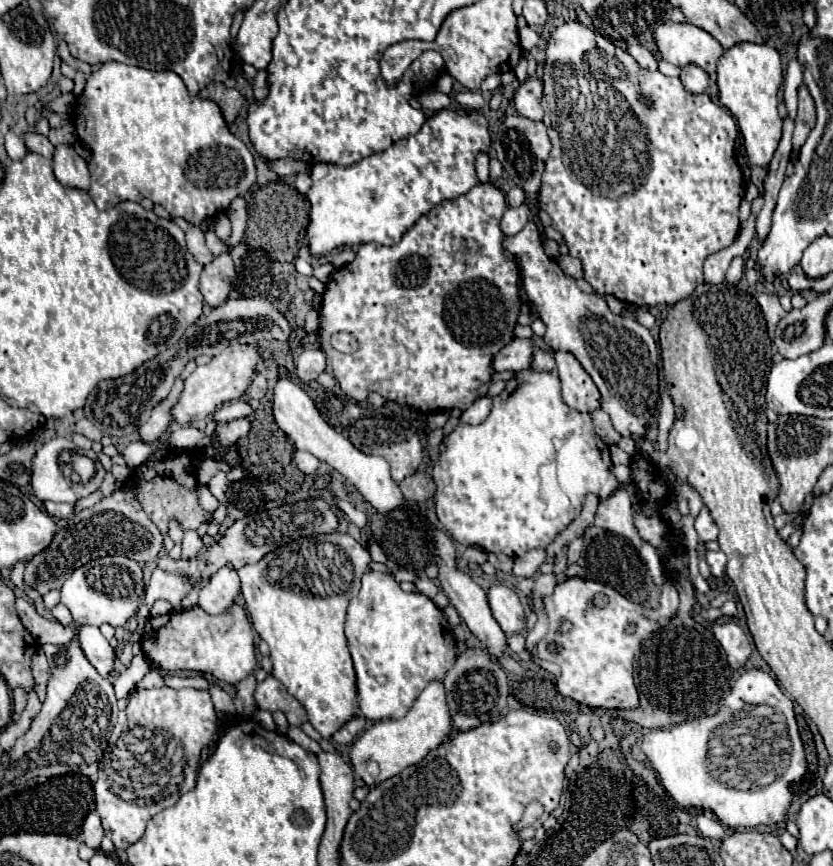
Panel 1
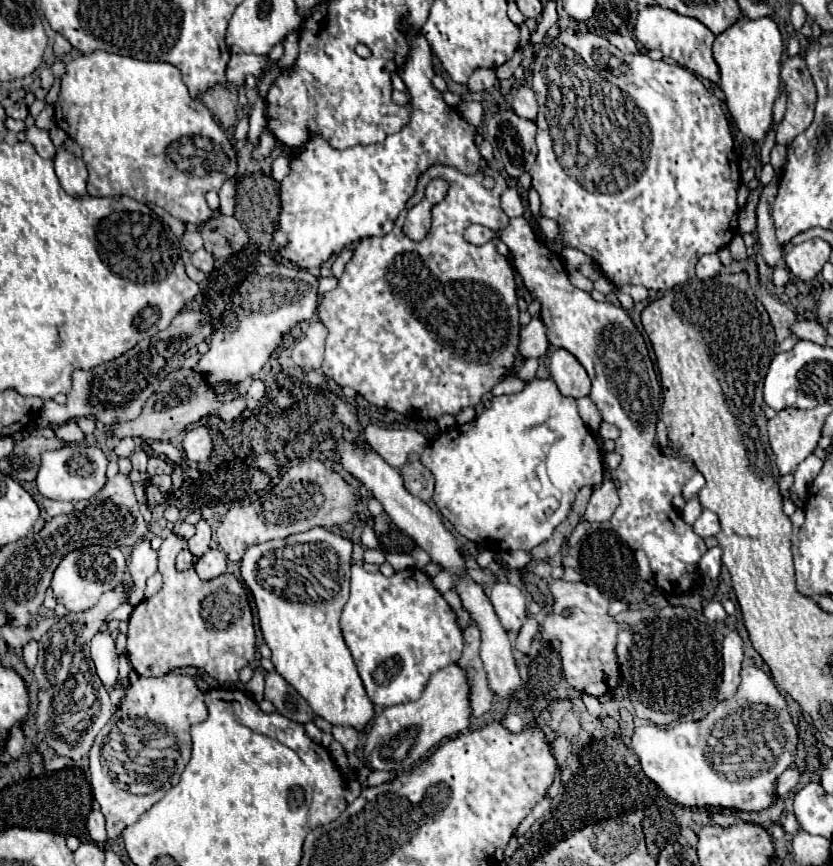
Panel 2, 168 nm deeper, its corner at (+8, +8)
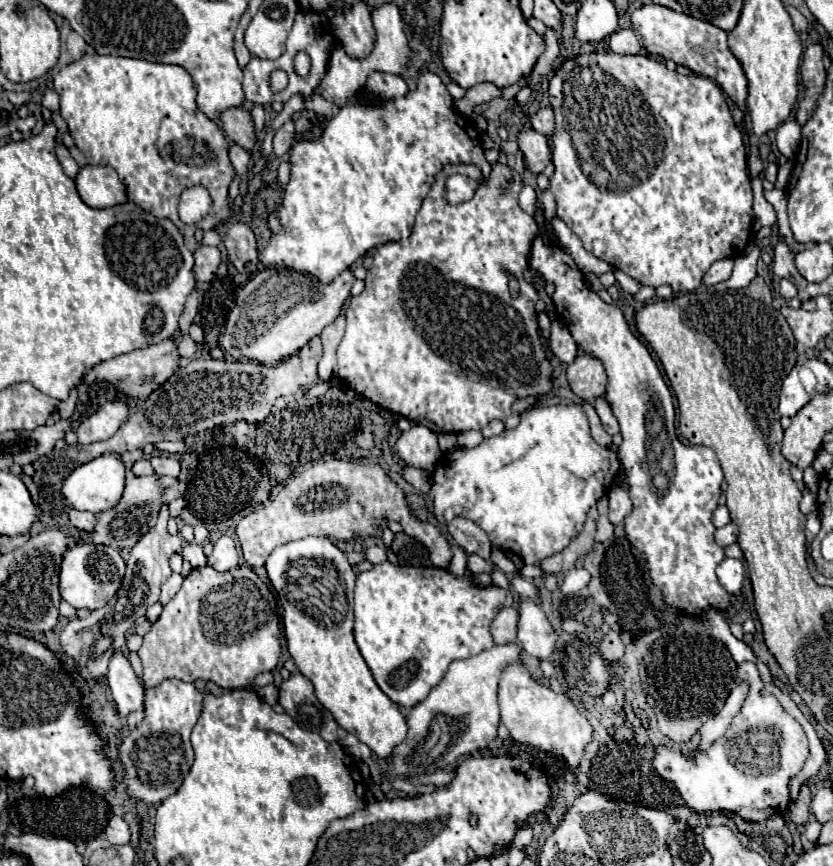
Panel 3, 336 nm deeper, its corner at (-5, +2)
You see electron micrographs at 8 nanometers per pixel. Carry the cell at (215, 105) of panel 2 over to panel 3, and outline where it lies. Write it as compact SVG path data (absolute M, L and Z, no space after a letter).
M232 107L220 113L220 123L226 137L234 143L240 143L244 149L252 149L254 145L254 123L246 109Z

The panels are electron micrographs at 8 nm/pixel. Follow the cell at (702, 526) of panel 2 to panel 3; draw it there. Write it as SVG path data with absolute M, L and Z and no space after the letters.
M728 523L728 525L724 525L724 527L720 527L720 529L716 529L716 543L720 545L720 547L726 547L726 545L732 545L732 543L736 543L736 537L738 537L738 527L734 525L734 523Z

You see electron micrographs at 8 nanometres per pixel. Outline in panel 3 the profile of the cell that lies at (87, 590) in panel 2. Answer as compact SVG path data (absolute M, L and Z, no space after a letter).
M80 543L68 547L60 571L60 595L76 609L88 609L88 611L102 609L104 605L108 605L108 601L116 595L118 587L122 585L124 571L126 571L126 563L120 551L112 547L92 545L92 543Z

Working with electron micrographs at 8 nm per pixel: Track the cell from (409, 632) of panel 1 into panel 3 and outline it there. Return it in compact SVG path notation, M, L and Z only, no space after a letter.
M378 563L372 571L364 571L356 579L354 589L354 637L364 661L368 663L378 687L400 707L414 707L424 701L428 693L442 681L448 665L454 659L468 659L494 645L490 637L490 621L502 607L506 593L498 587L478 589L470 573L466 579L454 577L446 569L436 567L400 567L392 563Z

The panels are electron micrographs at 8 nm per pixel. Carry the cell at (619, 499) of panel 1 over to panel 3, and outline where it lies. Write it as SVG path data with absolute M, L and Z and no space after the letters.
M616 487L608 493L608 499L610 499L610 511L608 511L608 517L610 517L610 523L612 525L618 525L620 521L624 521L624 517L632 511L632 501L628 497L628 491L622 489L622 487Z

